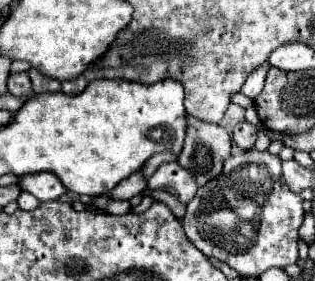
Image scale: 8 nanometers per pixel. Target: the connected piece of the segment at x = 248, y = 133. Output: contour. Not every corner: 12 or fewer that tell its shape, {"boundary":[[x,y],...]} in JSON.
{"boundary":[[243,121],[233,129],[233,141],[249,151],[257,127]]}

